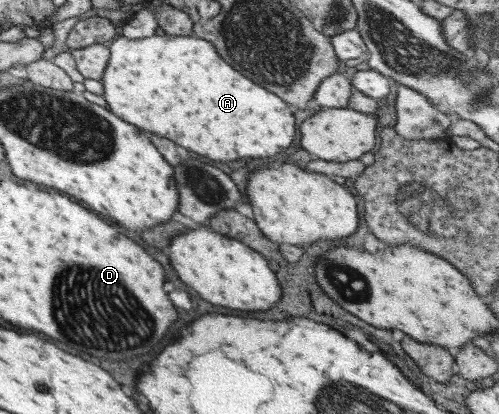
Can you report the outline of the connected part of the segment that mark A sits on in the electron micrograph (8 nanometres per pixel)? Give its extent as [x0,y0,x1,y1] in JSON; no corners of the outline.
[102,35,295,162]

